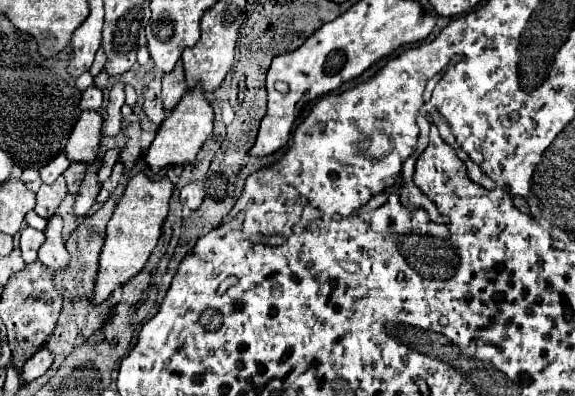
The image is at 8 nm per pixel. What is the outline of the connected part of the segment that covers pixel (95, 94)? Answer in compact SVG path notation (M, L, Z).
M89 87L83 91L83 99L81 99L81 109L95 109L99 111L103 103L103 91L97 87Z

